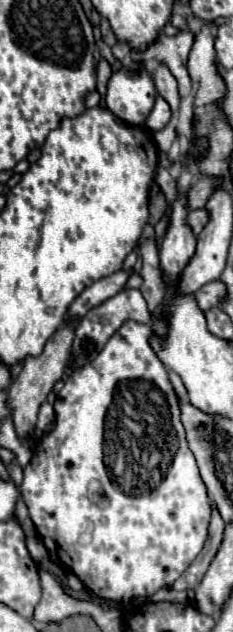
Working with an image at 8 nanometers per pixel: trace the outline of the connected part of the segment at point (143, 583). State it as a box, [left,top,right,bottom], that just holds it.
[22,311,212,601]

